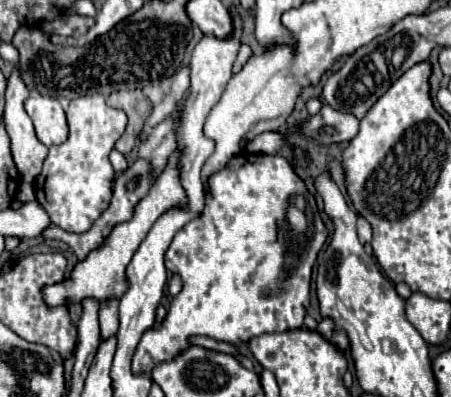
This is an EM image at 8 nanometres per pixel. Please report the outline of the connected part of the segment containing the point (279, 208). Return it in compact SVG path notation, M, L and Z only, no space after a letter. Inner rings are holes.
M242 152L238 154L224 170L220 170L218 174L210 176L208 180L208 186L210 186L210 192L208 192L208 198L206 198L206 206L204 206L204 212L194 218L192 222L188 222L172 240L168 252L166 252L166 268L174 274L178 274L184 282L182 290L178 296L172 298L170 302L170 312L166 314L166 318L160 322L160 326L156 330L148 330L148 334L144 334L144 338L140 340L140 346L136 348L136 354L132 358L132 370L148 370L152 372L154 366L162 364L162 362L170 362L174 360L176 356L180 356L184 350L190 348L190 338L192 336L210 336L210 338L216 338L216 340L224 340L224 342L232 342L232 344L240 344L240 342L250 342L252 338L260 336L260 334L266 334L266 332L288 332L288 330L296 330L302 326L302 320L306 316L306 308L310 304L310 272L317 261L318 254L328 238L328 230L322 222L321 211L319 210L317 203L313 196L306 190L306 184L304 180L294 172L292 164L282 158L282 156L268 156L268 154L248 154L248 152ZM294 195L302 195L306 199L307 205L315 206L315 211L312 216L312 222L314 225L314 232L312 237L304 242L302 246L302 252L292 252L292 248L288 246L286 242L286 236L280 232L280 220L286 220L286 212L288 212L288 202ZM286 266L290 266L292 270L286 272Z

